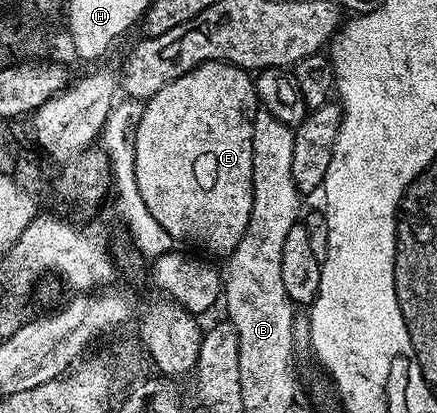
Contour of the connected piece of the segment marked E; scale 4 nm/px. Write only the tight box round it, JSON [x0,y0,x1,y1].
[135,63,259,257]

